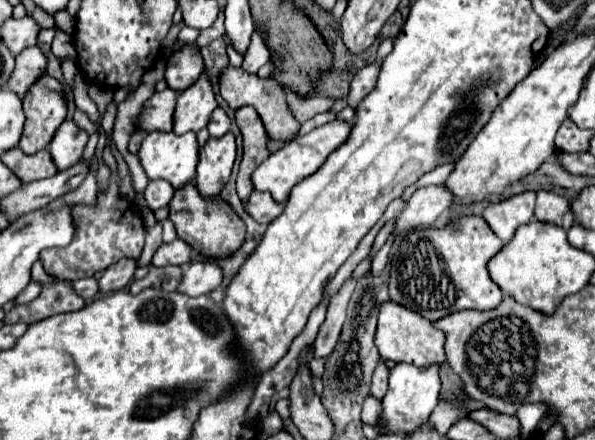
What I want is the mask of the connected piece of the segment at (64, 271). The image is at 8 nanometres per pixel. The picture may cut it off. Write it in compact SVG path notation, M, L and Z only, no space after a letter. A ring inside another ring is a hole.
M105 152L103 162L111 170L111 178L105 190L97 192L97 204L77 204L71 210L73 224L75 224L75 234L69 246L65 248L47 248L41 252L39 260L43 262L43 268L49 276L59 278L59 280L79 280L93 276L99 270L105 270L107 266L115 264L117 260L129 256L129 258L139 258L145 242L145 222L141 216L141 208L133 202L121 196L121 178L117 172L117 162L113 154Z

